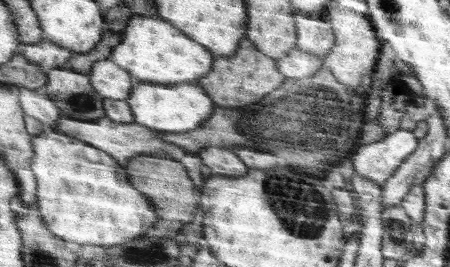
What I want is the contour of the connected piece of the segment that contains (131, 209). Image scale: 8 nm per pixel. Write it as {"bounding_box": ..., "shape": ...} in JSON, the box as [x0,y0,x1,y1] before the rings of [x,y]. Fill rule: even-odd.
{"bounding_box":[30,130,161,246],"shape":[[[57,130],[34,137],[34,147],[39,156],[30,168],[38,181],[41,212],[57,236],[73,240],[73,246],[75,242],[115,246],[154,232],[161,213],[145,192],[131,184],[128,170],[110,152]]]}

